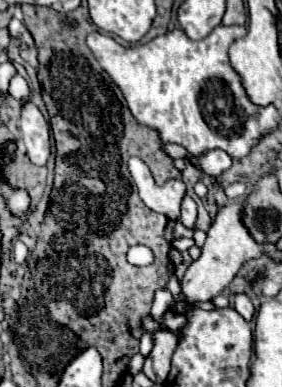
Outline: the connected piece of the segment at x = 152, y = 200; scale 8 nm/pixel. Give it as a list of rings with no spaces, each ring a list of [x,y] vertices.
[[[131,171],[139,197],[145,201],[145,205],[157,213],[167,215],[167,219],[179,219],[181,201],[185,195],[185,185],[181,179],[171,179],[163,187],[153,187],[153,179],[143,179],[143,171]]]

